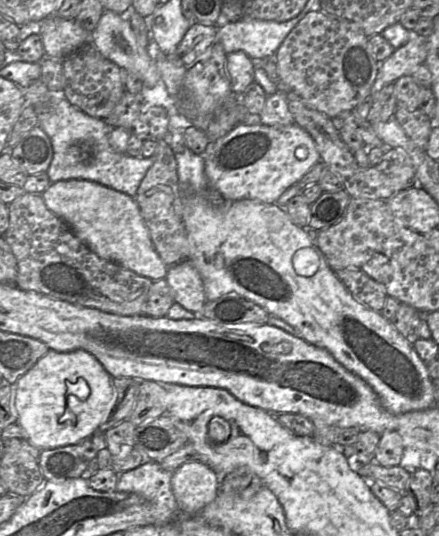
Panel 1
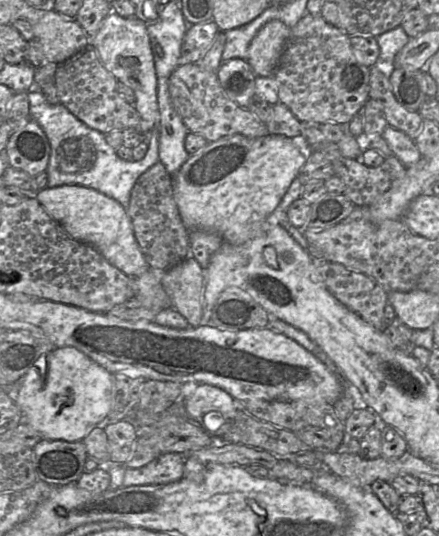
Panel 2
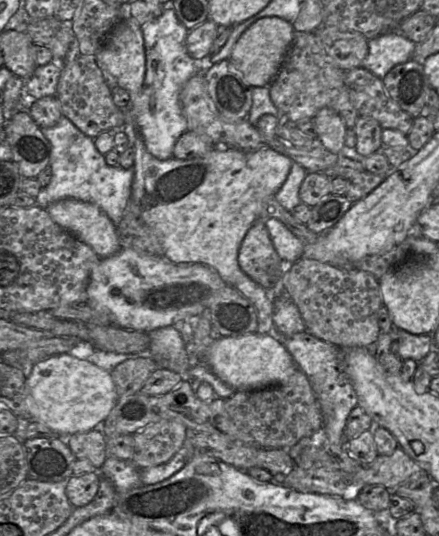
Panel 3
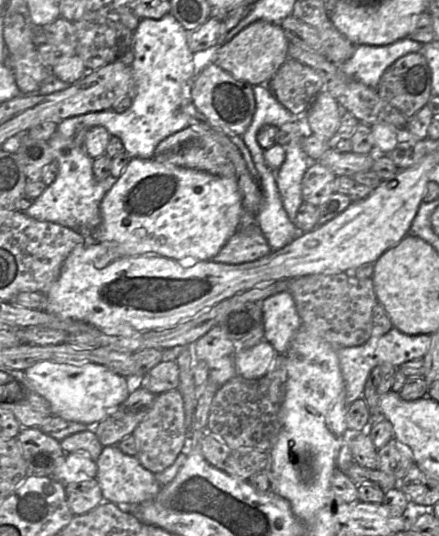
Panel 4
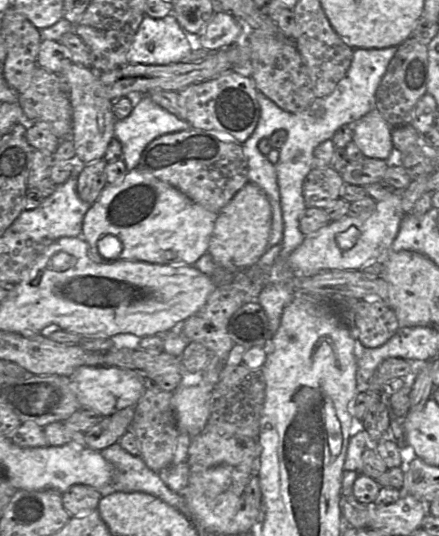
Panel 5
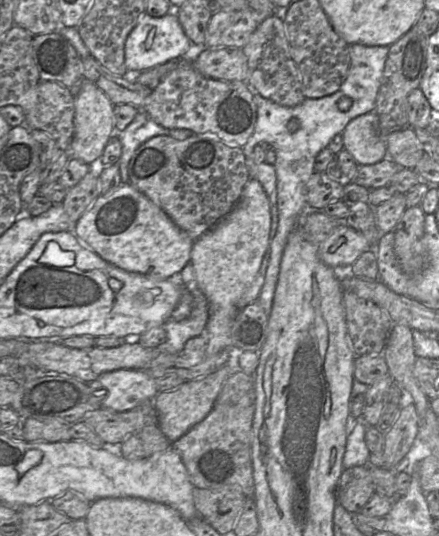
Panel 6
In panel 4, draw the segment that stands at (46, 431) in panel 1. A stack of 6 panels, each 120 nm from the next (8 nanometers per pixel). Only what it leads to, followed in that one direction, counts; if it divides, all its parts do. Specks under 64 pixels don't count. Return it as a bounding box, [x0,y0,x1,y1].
[25,361,136,425]

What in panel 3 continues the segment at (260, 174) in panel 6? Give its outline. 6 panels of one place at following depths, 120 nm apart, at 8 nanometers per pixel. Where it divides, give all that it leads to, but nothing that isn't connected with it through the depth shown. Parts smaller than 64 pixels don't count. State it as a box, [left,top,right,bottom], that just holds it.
[265,218,304,263]

